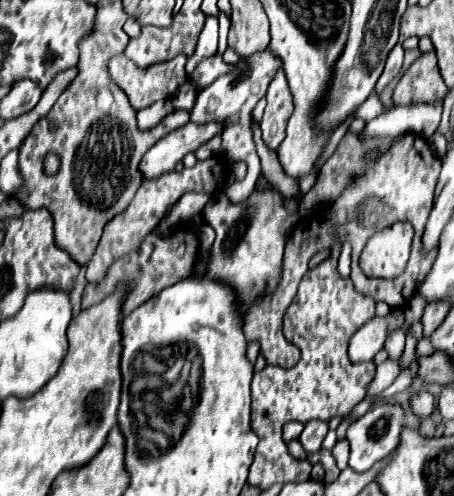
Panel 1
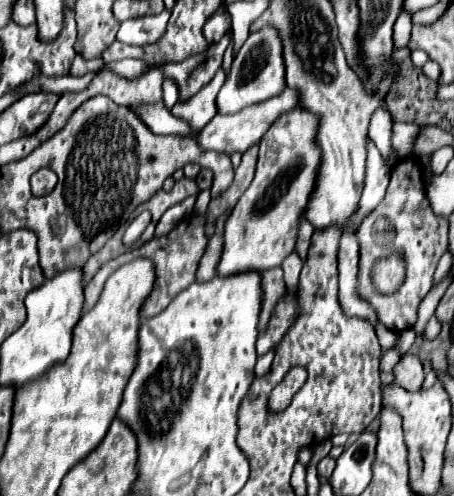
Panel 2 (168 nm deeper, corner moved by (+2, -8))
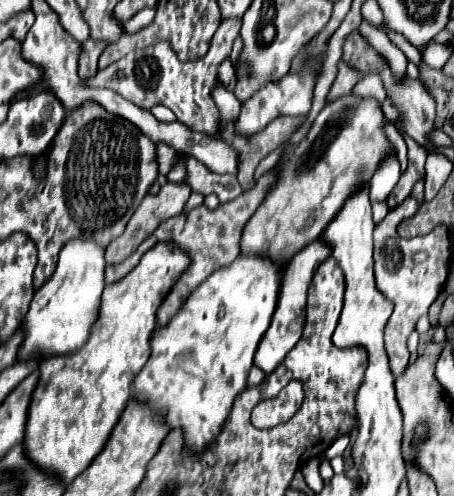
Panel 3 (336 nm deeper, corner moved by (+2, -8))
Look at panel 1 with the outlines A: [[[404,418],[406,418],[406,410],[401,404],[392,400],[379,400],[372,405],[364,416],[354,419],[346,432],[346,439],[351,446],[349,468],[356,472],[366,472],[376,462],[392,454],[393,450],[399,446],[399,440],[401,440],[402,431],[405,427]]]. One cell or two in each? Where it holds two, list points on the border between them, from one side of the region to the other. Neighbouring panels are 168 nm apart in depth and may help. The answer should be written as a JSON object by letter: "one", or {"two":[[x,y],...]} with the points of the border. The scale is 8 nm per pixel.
{"A":"one"}

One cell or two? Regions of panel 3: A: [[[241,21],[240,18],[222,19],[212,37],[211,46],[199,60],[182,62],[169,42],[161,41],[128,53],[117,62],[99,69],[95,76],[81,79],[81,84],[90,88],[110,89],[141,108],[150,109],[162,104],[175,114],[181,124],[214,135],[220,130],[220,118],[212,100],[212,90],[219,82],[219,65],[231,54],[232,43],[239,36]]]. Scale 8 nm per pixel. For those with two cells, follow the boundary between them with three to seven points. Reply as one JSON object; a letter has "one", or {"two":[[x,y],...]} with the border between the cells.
{"A":"one"}

